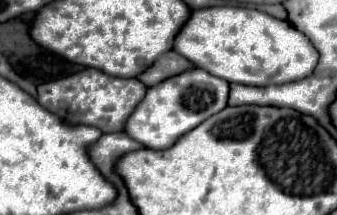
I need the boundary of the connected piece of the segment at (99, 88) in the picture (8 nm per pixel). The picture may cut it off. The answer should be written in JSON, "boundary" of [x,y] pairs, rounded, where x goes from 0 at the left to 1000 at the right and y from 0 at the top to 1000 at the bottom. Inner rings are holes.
{"boundary":[[[249,321],[220,349],[113,395],[113,479],[131,507],[172,535],[190,572],[297,591],[303,619],[362,609],[374,553],[392,535],[398,498],[421,470],[427,442],[433,395],[421,395],[409,367],[332,358],[291,321]]]}

